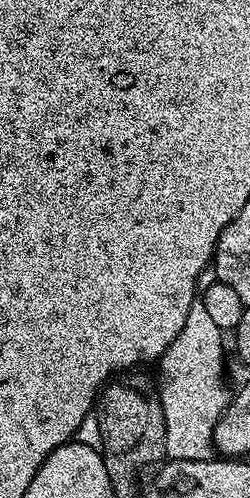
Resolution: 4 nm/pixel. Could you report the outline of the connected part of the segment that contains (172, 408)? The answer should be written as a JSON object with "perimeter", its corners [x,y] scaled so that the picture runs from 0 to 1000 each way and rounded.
{"perimeter":[[[776,602],[716,675],[684,683],[636,721],[636,805],[660,837],[660,910],[676,920],[828,920],[856,902],[852,861],[912,819],[924,797],[924,783],[900,777],[900,759],[884,753],[900,743],[884,729],[900,719],[884,705],[884,677],[884,657],[844,643],[804,604]]]}

